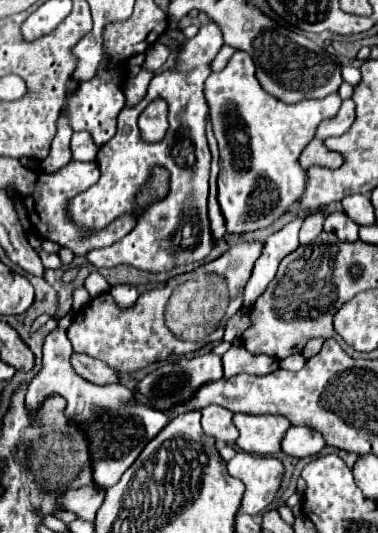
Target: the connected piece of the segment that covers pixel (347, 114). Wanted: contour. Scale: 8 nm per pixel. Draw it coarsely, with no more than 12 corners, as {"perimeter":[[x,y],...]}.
{"perimeter":[[346,99],[338,117],[322,121],[316,137],[340,137],[352,127],[354,101]]}

